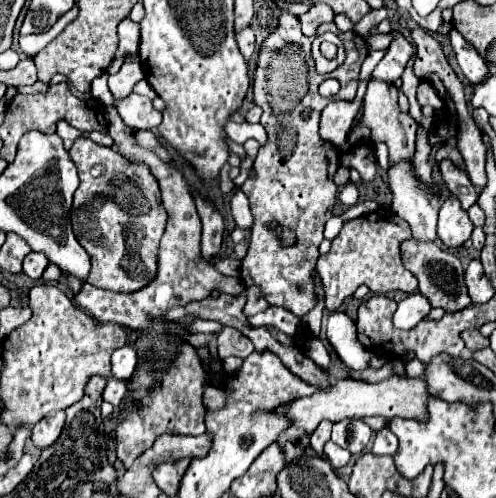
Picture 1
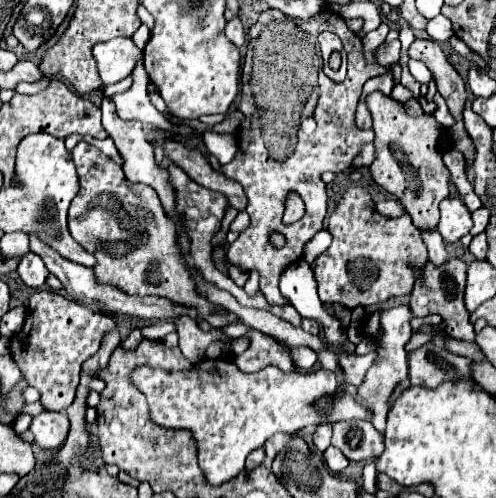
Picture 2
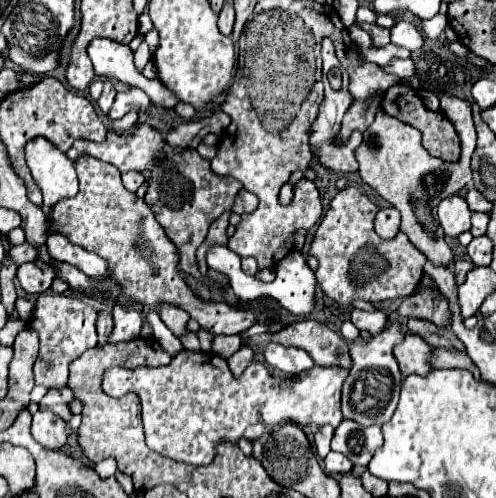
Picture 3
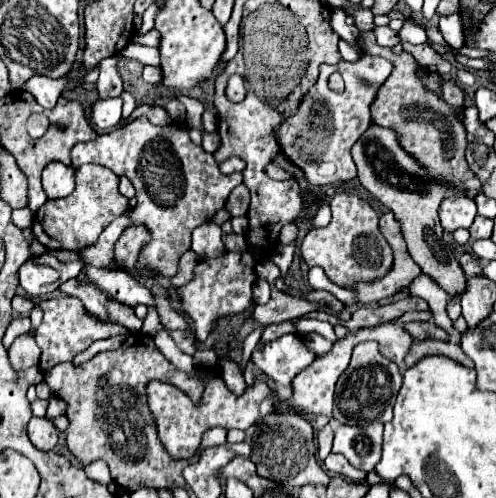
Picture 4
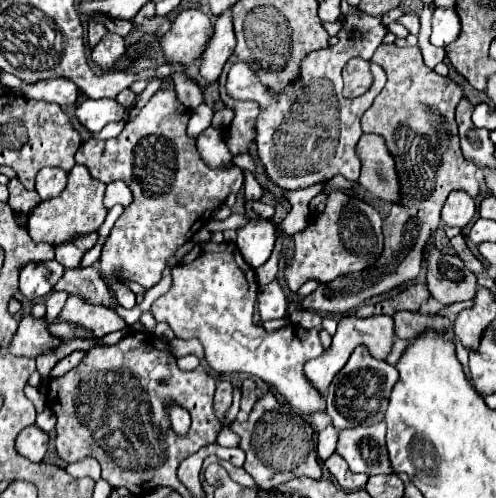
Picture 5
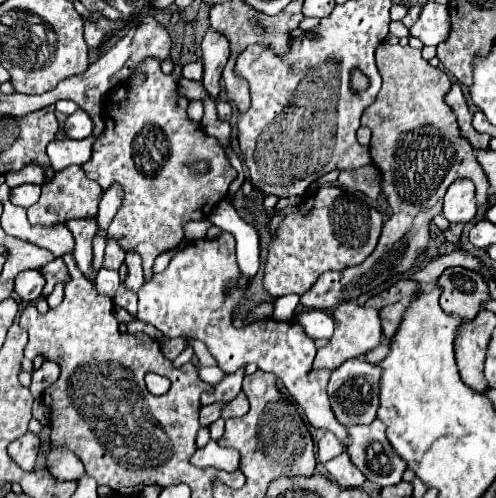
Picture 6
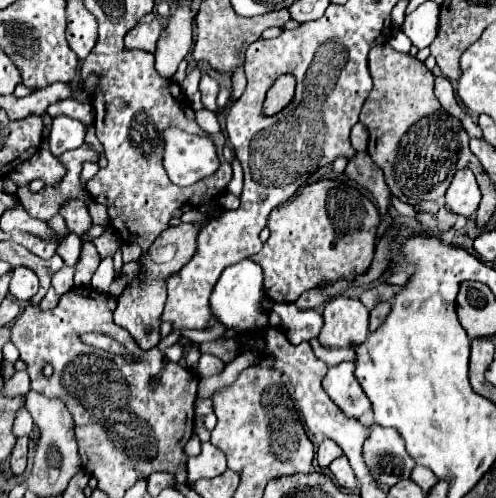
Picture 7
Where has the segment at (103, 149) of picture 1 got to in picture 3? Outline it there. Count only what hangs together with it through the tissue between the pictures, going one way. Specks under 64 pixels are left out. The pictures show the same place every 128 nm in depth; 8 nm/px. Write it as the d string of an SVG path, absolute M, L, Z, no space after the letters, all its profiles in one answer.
M88 154L80 156L74 166L80 180L80 192L74 198L58 202L52 218L56 220L58 232L68 236L70 242L84 246L88 252L94 252L108 262L108 278L120 288L116 304L122 304L124 308L130 308L132 304L150 308L158 308L160 304L178 306L210 334L240 334L256 324L258 318L266 316L266 312L258 308L256 312L254 308L236 310L226 302L202 300L182 278L176 244L156 222L146 200L124 188L120 170Z

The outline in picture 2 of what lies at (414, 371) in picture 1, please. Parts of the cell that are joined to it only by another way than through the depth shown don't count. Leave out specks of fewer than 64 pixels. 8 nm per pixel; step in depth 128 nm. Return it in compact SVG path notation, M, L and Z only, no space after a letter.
M394 306L394 308L382 312L382 328L384 328L384 334L377 342L376 364L368 370L368 376L366 376L364 384L358 388L358 398L372 408L372 412L374 412L372 424L382 434L386 430L386 414L388 414L388 400L390 400L392 388L400 380L408 380L408 354L406 354L404 346L406 346L406 342L412 336L412 326L410 326L410 318L412 316L414 314L412 314L410 306Z

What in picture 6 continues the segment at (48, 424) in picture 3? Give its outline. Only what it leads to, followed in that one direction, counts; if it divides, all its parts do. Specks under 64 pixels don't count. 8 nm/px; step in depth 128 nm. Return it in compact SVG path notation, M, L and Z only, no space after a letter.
M32 432L24 434L22 438L14 440L14 442L8 446L10 458L12 458L22 470L32 470L32 468L34 468L38 450L40 450L40 438L38 438L36 434L32 434Z

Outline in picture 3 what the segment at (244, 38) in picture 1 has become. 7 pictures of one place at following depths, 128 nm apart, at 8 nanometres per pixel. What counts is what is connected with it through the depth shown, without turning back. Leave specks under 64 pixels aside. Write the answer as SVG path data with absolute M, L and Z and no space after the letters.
M226 4L220 12L220 20L218 20L218 28L224 36L230 36L232 34L232 28L234 28L234 6L232 4Z

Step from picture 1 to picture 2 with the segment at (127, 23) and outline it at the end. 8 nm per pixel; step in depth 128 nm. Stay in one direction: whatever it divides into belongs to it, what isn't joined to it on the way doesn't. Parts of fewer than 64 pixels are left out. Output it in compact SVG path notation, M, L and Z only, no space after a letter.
M112 38L92 48L98 62L98 72L104 84L114 84L131 74L136 63L142 58L142 50L132 38Z

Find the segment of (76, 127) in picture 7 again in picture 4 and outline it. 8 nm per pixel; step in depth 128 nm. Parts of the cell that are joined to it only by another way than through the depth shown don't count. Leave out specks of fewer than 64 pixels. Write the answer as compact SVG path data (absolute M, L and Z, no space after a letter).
M110 98L110 100L98 100L92 106L92 122L94 126L106 130L116 126L122 120L122 98Z

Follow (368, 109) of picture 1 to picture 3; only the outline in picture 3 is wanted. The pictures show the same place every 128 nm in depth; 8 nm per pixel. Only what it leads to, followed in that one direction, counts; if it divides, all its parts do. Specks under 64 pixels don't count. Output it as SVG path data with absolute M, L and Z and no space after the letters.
M378 106L376 120L364 132L364 142L356 150L360 164L360 178L370 184L384 200L394 204L394 208L402 214L400 230L408 234L412 244L420 248L428 260L450 264L452 252L444 240L444 232L438 224L436 206L442 198L456 194L472 180L470 162L444 162L428 154L422 146L422 136L418 128L410 124L402 124L394 116L386 114L382 106Z

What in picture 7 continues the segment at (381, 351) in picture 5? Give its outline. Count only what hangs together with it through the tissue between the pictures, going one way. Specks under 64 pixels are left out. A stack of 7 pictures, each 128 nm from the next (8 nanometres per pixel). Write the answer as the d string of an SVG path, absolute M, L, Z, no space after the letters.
M336 296L326 302L324 328L318 336L324 348L352 348L368 338L368 308L360 300Z

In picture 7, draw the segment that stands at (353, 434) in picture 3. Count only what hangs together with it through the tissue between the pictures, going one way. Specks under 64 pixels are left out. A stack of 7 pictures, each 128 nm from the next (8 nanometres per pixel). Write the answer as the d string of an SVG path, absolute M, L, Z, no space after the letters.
M378 424L370 426L370 436L364 442L362 456L370 474L380 482L396 482L396 476L408 478L410 470L416 466L398 432Z

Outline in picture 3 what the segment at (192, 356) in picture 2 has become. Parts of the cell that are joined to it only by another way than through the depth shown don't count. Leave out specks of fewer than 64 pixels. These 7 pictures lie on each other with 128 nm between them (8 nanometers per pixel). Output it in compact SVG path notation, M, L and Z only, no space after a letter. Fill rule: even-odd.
M158 308L158 310L160 310L162 322L164 322L176 336L188 334L188 328L186 328L186 324L188 324L188 320L190 320L188 312L184 312L184 310L180 310L180 308ZM218 334L212 336L212 352L218 354L222 360L228 360L238 348L242 346L240 336L226 336L226 334Z

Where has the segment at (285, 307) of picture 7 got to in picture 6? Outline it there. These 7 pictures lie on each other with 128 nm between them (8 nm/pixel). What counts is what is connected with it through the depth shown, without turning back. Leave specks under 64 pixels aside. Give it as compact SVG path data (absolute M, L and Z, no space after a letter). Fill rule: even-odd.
M312 310L312 312L300 312L300 324L312 336L314 340L326 338L329 339L334 332L334 321L330 315L322 310ZM314 326L314 330L312 330Z

